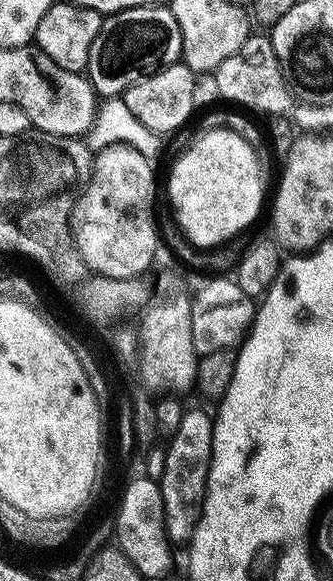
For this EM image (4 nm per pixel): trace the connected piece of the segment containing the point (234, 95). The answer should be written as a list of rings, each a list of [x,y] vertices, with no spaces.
[[[252,33],[234,54],[222,59],[216,66],[219,67],[213,70],[213,77],[224,103],[227,101],[227,104],[234,104],[247,112],[260,110],[263,114],[277,116],[283,116],[293,106],[293,100],[287,92],[287,82],[283,79],[284,67],[275,55],[273,44],[266,33]]]

